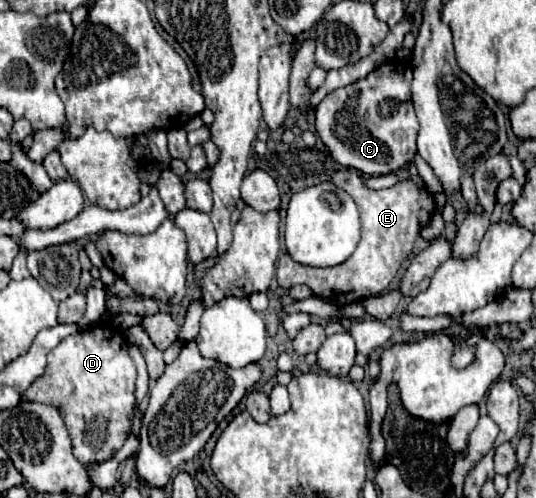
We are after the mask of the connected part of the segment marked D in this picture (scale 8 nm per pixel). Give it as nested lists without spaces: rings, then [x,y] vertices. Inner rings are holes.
[[[93,325],[85,331],[67,337],[49,353],[45,373],[31,383],[31,387],[23,393],[21,399],[53,405],[67,425],[73,443],[73,455],[83,465],[93,465],[109,461],[123,447],[128,437],[135,405],[135,379],[137,369],[127,353],[127,341],[121,337],[121,333],[109,325]]]

